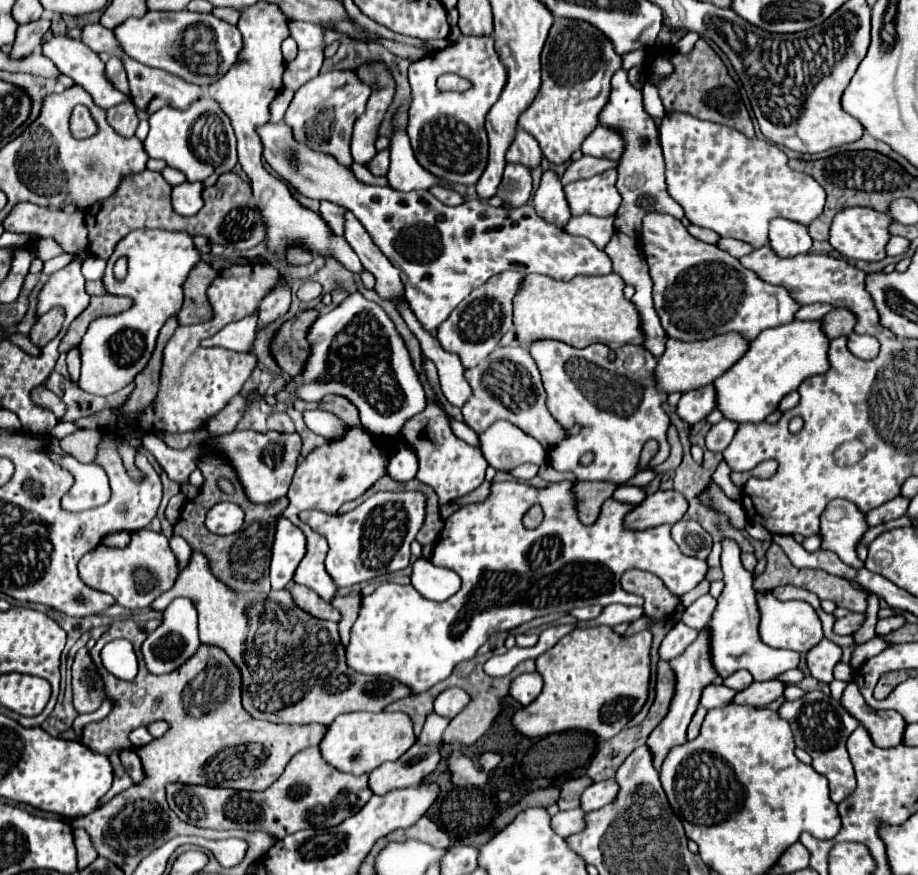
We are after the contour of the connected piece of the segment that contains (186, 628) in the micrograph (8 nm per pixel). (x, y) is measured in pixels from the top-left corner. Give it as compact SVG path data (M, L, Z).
M175 599L163 611L161 625L147 635L141 645L141 653L145 659L145 667L153 675L165 675L179 669L187 659L191 659L199 649L199 631L197 631L197 609L189 599Z

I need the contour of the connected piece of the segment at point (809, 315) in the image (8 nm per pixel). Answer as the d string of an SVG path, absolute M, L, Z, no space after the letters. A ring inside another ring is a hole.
M815 303L815 305L805 305L805 307L801 307L797 313L795 313L795 319L797 321L819 321L825 313L829 313L831 311L831 307L825 307L825 305L819 305L819 303Z

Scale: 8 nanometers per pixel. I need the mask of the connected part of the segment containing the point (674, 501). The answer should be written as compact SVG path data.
M659 489L625 515L625 527L633 531L645 531L649 527L657 527L663 523L673 525L683 519L685 511L687 499L681 493L673 489L669 491Z

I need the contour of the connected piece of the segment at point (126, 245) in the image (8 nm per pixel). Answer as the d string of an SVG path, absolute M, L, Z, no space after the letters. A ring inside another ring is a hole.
M139 229L131 231L115 245L115 253L109 257L101 281L109 295L119 295L119 297L125 295L133 299L133 305L131 309L121 311L119 315L107 315L89 323L89 329L79 343L81 351L79 387L83 391L93 395L109 395L135 379L135 375L147 365L155 349L155 339L159 329L169 317L177 315L177 311L181 309L183 283L197 261L199 261L199 251L195 249L193 239L183 231ZM119 255L127 255L129 259L129 271L123 281L113 279L113 263Z

